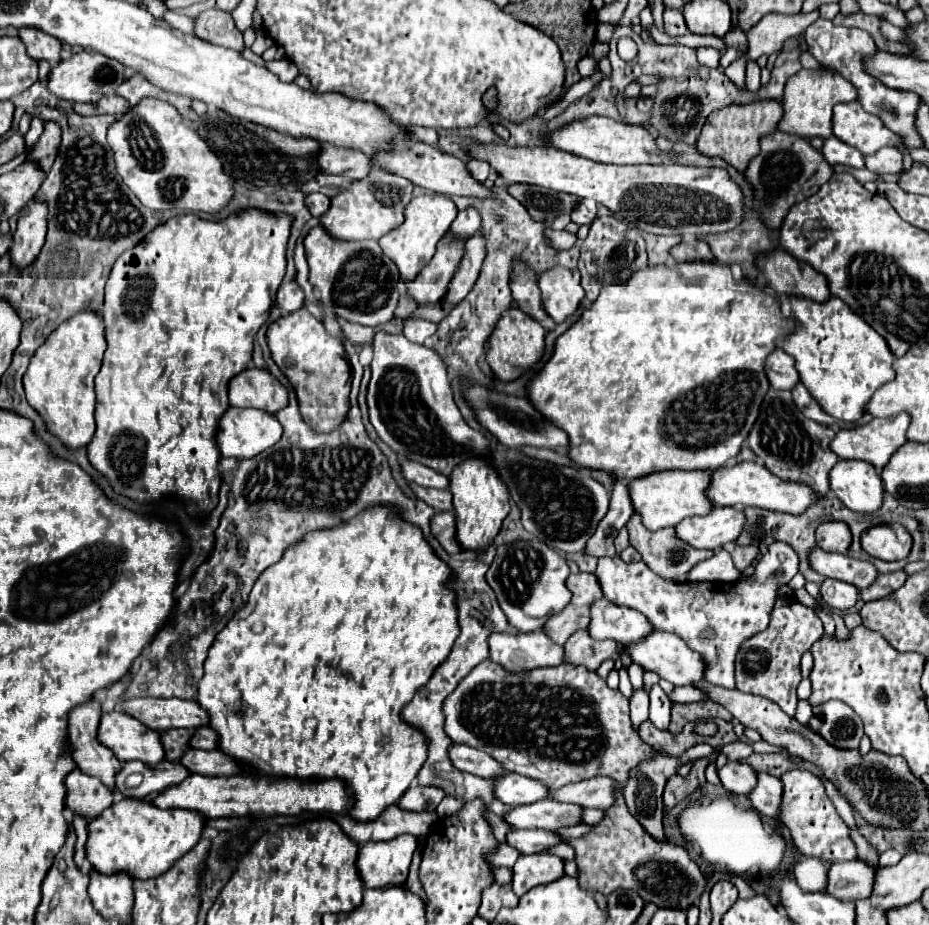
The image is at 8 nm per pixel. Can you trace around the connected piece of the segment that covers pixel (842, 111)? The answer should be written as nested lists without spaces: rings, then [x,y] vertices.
[[[858,101],[838,103],[834,107],[832,123],[834,123],[834,135],[840,141],[856,147],[864,157],[874,155],[878,149],[886,145],[892,145],[892,147],[902,145],[902,137],[886,129],[880,117],[866,113],[862,105],[858,105]]]

